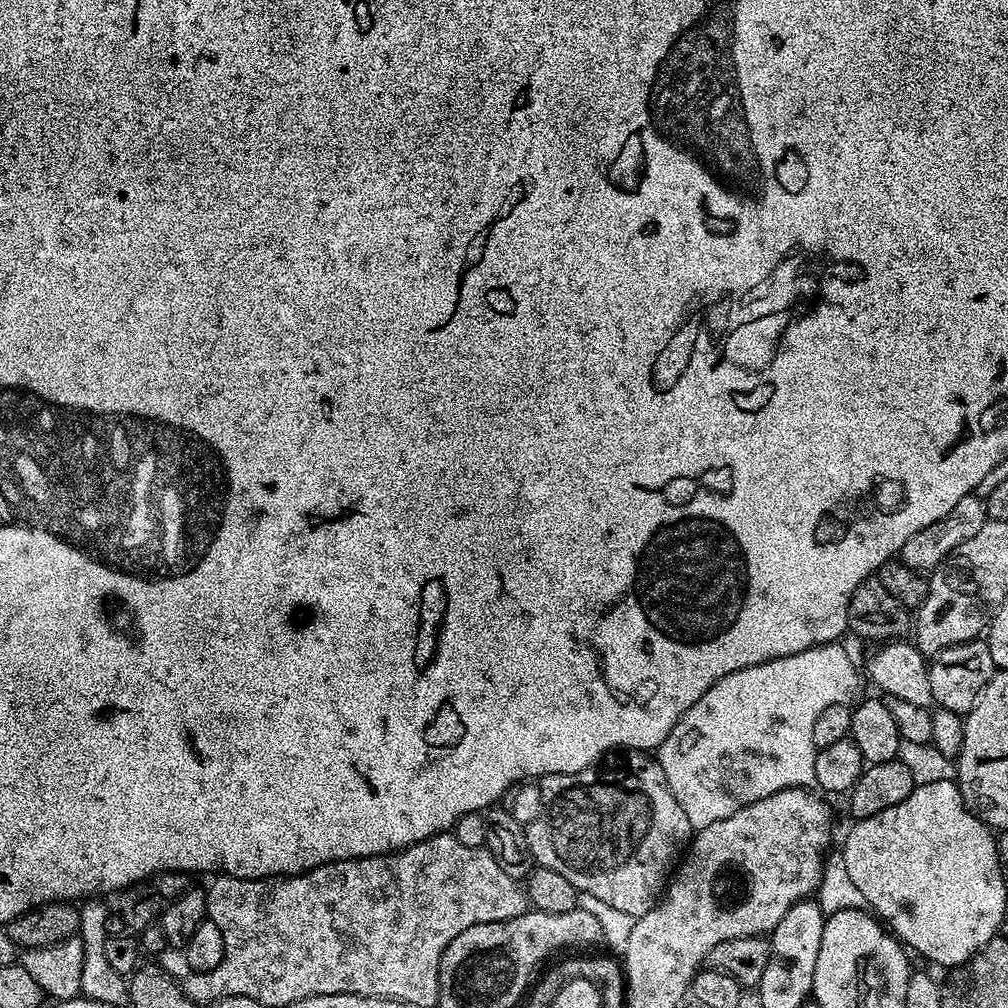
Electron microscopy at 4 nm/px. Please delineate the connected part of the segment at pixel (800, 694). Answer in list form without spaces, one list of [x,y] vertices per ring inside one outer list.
[[[840,642],[819,644],[798,654],[726,674],[726,678],[710,686],[710,690],[682,714],[674,730],[670,730],[668,737],[660,743],[658,759],[662,774],[666,774],[666,782],[674,798],[678,798],[678,806],[682,806],[686,818],[690,818],[693,830],[714,826],[714,822],[722,822],[722,818],[738,814],[742,806],[770,798],[770,794],[778,794],[787,788],[811,789],[815,785],[814,758],[818,750],[814,746],[814,721],[818,713],[826,710],[826,706],[851,705],[861,695],[861,669],[860,672],[856,669],[855,662],[842,645]]]

